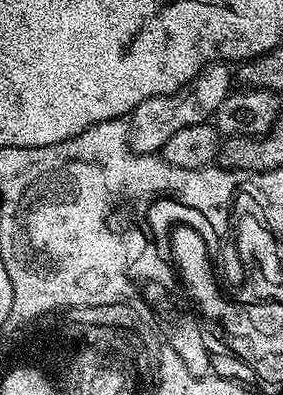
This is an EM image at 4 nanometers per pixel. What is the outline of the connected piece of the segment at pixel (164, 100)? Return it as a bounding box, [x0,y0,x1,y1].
[128,64,234,154]

